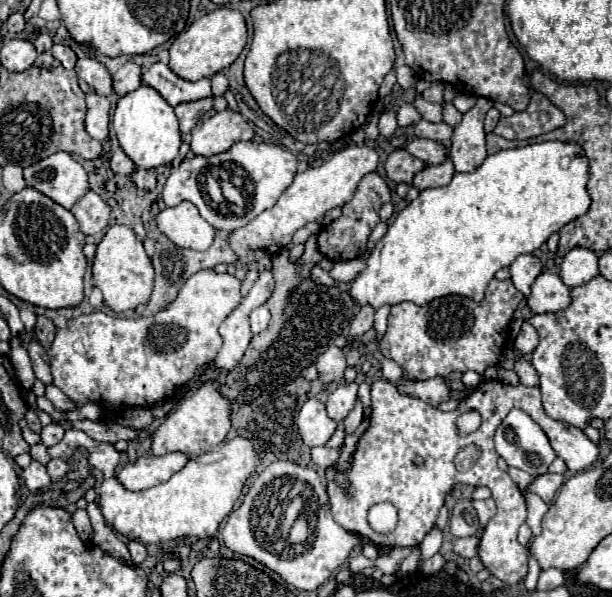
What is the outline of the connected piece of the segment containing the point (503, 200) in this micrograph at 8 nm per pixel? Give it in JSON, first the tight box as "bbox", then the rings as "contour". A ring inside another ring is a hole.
{"bbox":[352,141,592,309],"contour":[[[544,141],[544,143],[532,143],[532,145],[524,145],[524,147],[516,147],[516,149],[504,149],[504,151],[498,151],[494,155],[488,155],[484,159],[484,163],[476,171],[472,171],[472,173],[456,173],[448,185],[422,191],[410,205],[406,205],[402,209],[402,213],[398,213],[396,221],[388,227],[386,235],[376,243],[372,255],[368,257],[366,269],[354,279],[354,283],[352,283],[352,299],[358,305],[364,305],[368,301],[374,309],[378,309],[384,303],[396,305],[396,303],[402,303],[402,301],[412,301],[416,305],[424,305],[424,303],[430,303],[432,299],[444,297],[444,295],[464,295],[464,297],[470,297],[474,301],[482,301],[484,299],[484,289],[486,289],[488,281],[494,277],[494,273],[498,269],[508,267],[518,255],[536,251],[542,243],[548,241],[548,237],[552,233],[560,231],[566,223],[570,223],[570,221],[574,221],[574,219],[578,219],[578,217],[588,213],[592,199],[590,199],[590,193],[588,193],[586,185],[588,185],[588,157],[584,155],[584,149],[576,141],[570,141],[570,143],[568,141]]]}

